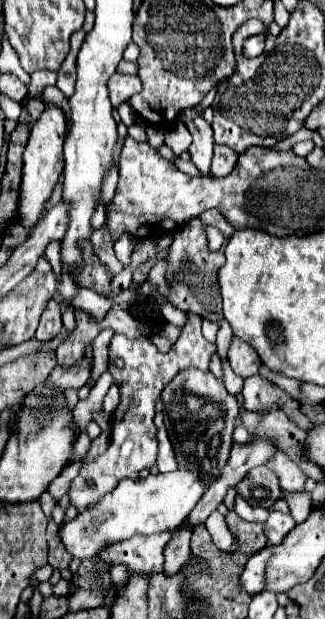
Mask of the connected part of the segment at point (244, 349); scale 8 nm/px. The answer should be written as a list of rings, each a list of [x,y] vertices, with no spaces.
[[[235,337],[229,347],[229,363],[233,371],[243,379],[259,375],[259,367],[263,365],[257,351],[249,343],[243,343],[241,339],[235,339]]]

